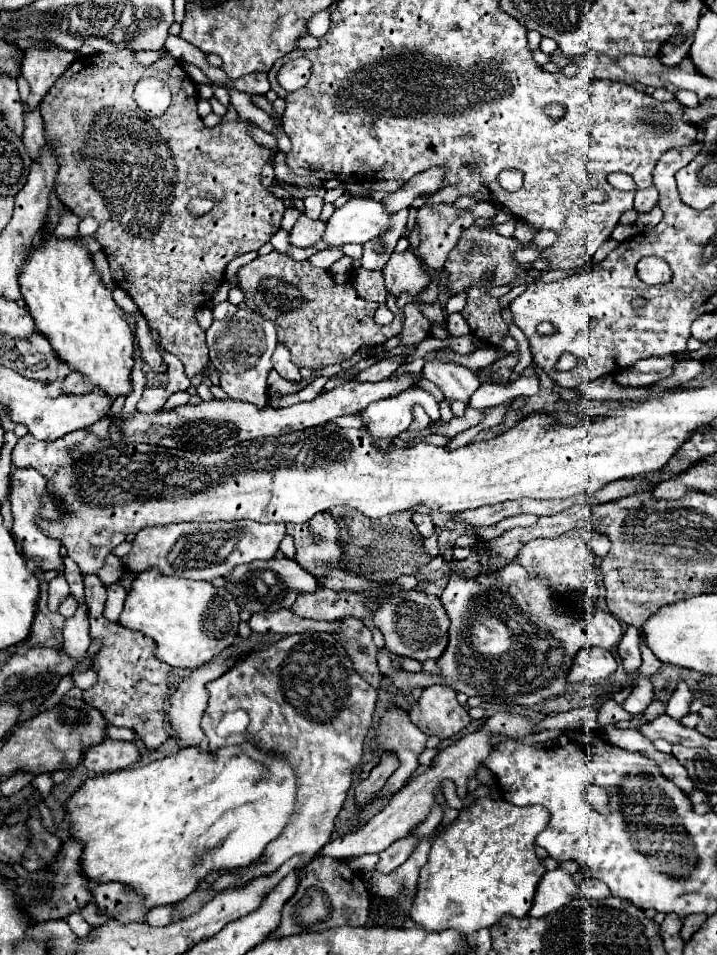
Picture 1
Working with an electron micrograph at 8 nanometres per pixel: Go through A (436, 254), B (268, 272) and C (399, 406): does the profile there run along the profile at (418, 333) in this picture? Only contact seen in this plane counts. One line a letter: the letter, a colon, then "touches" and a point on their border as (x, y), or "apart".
A: apart
B: touches (403, 322)
C: apart

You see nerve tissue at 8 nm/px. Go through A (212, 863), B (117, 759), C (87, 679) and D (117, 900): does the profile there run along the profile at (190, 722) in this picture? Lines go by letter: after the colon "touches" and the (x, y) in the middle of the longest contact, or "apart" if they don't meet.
A: touches (194, 746)
B: apart
C: apart
D: apart

